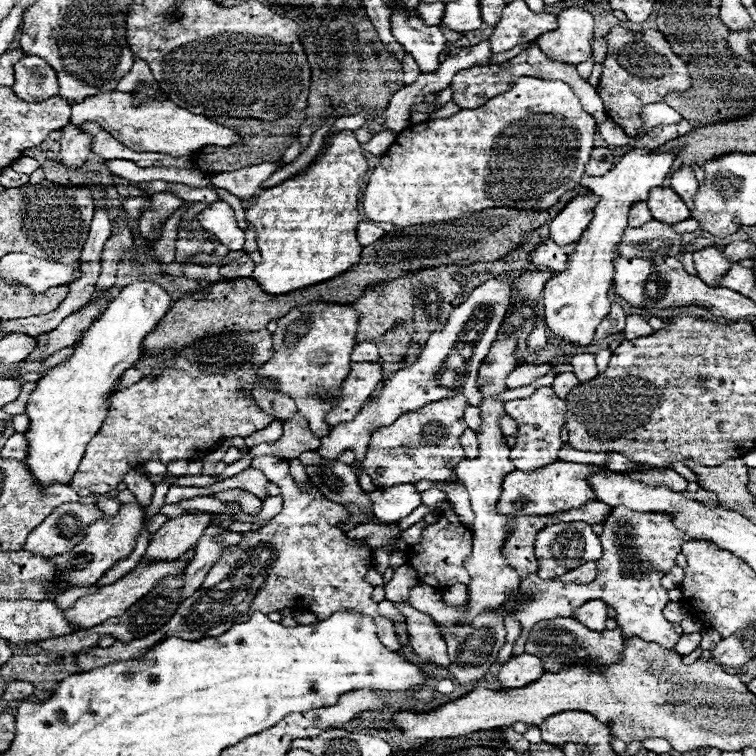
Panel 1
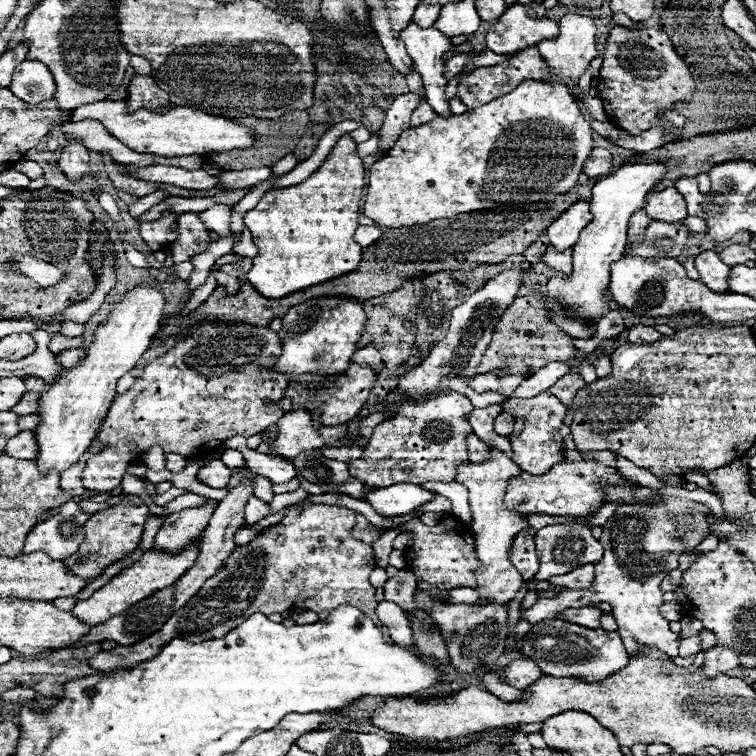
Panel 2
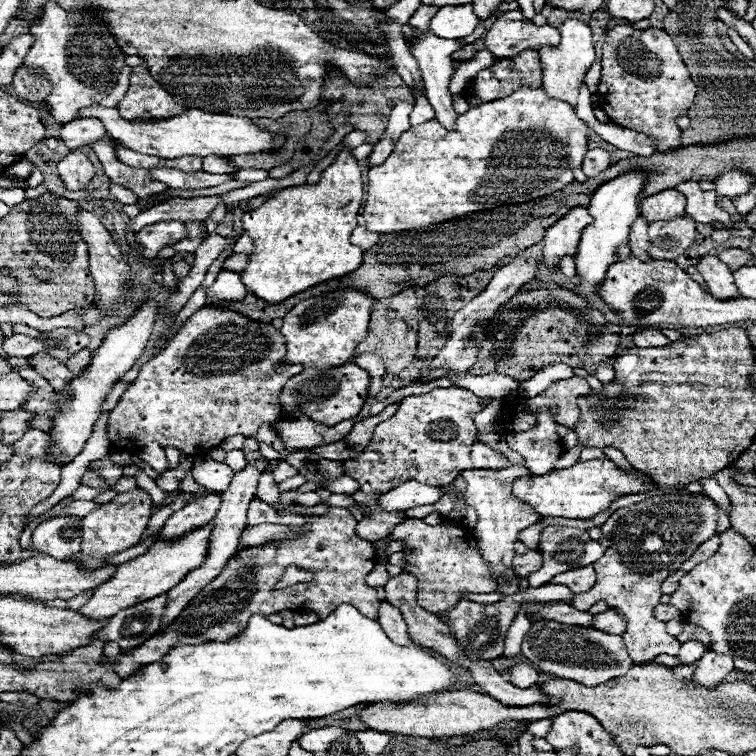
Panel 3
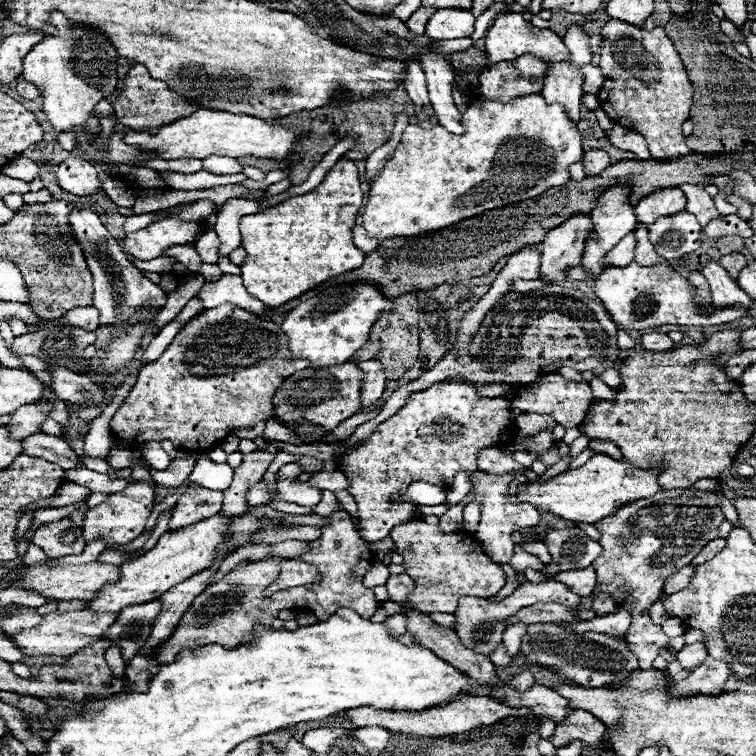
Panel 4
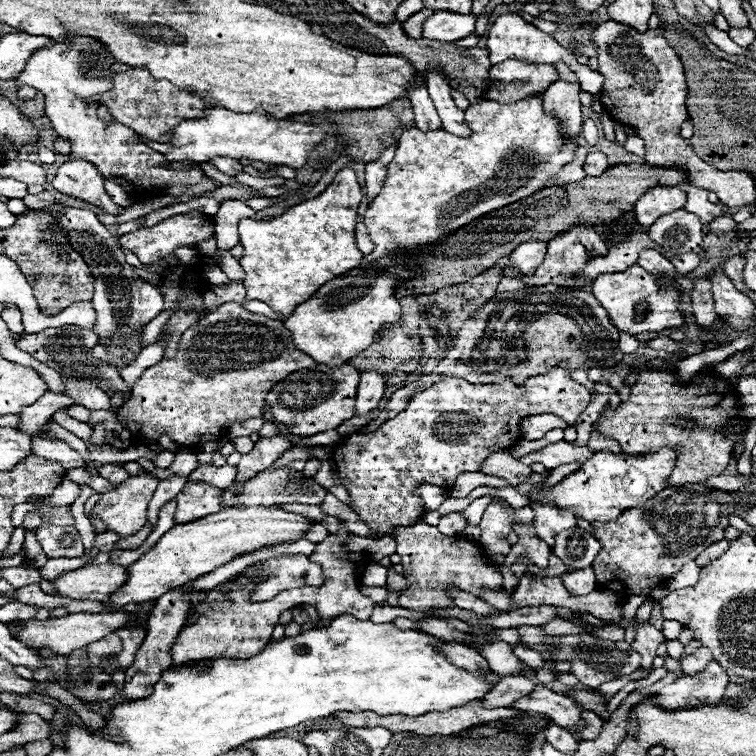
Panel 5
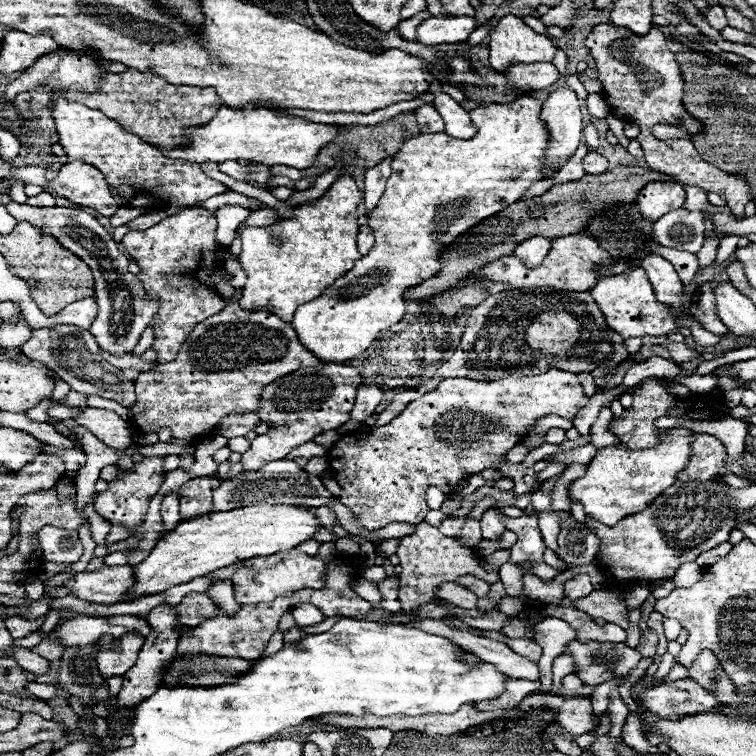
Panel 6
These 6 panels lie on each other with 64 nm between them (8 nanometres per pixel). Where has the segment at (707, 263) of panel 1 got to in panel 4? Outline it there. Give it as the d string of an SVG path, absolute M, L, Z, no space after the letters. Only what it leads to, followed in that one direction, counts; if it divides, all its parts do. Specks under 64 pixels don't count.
M718 262L706 264L700 272L710 284L712 302L716 308L750 308L754 304L754 300L728 276Z

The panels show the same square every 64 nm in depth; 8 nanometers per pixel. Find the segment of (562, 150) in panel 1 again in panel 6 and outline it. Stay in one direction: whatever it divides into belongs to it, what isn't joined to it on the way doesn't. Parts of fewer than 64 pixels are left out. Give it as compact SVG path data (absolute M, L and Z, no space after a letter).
M520 96L510 104L488 104L470 110L470 118L478 126L478 134L472 140L458 140L444 132L408 138L402 150L392 158L392 176L388 178L376 210L368 216L368 226L374 230L376 244L346 276L328 286L320 298L298 306L292 320L298 340L322 362L340 364L364 352L382 330L402 320L406 304L404 292L438 274L438 268L442 268L442 252L460 234L518 202L530 184L542 180L540 160L544 156L544 148L548 148L548 130L540 120L540 110L540 100Z

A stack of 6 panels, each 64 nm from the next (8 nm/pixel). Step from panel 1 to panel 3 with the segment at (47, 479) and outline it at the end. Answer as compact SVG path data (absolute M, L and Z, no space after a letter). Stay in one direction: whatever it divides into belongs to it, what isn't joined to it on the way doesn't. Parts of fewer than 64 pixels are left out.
M154 300L144 302L134 312L134 316L130 316L122 326L118 326L116 330L110 330L106 334L102 346L94 352L92 362L84 370L84 374L80 374L78 378L70 380L72 394L68 394L68 396L58 394L60 414L58 414L58 418L54 418L54 428L50 430L50 434L56 440L56 444L50 448L50 456L62 456L66 460L74 460L74 456L78 456L82 452L86 440L92 434L94 422L102 414L100 412L100 404L104 402L106 394L112 390L112 386L118 382L118 378L124 376L134 366L138 356L146 348L148 338L152 334L152 326L154 326L156 314L158 314L158 304Z

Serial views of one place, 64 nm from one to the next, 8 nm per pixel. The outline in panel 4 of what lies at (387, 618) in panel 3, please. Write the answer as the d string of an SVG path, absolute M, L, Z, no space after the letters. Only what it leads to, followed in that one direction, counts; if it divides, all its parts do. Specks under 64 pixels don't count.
M402 614L390 616L390 618L386 620L386 624L388 624L390 634L402 634L402 632L406 632L406 616L402 616Z

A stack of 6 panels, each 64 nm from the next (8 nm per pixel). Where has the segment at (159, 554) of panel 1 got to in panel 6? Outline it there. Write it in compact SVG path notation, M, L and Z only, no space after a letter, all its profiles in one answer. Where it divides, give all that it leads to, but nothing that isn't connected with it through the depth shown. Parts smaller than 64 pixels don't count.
M210 474L204 478L194 478L182 484L178 490L180 494L180 514L184 520L188 518L198 518L204 514L210 514L212 510L212 492L218 488L220 480Z

